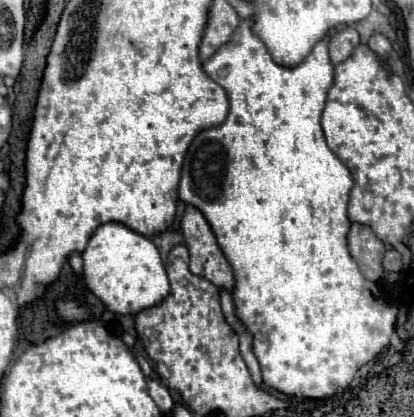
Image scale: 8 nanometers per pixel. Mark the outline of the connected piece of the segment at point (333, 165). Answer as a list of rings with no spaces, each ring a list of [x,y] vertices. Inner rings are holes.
[[[252,17],[240,19],[240,25],[232,33],[230,41],[226,45],[222,45],[202,65],[202,69],[208,73],[208,77],[212,81],[216,81],[226,91],[228,101],[230,101],[230,111],[228,111],[228,117],[226,117],[226,121],[222,125],[202,129],[196,135],[196,139],[190,143],[186,159],[184,159],[184,165],[182,165],[182,179],[180,179],[178,193],[180,193],[180,199],[184,203],[194,205],[194,207],[198,207],[204,213],[206,221],[210,223],[210,227],[212,227],[212,231],[214,231],[214,235],[218,239],[220,249],[224,251],[228,263],[234,269],[236,287],[232,289],[232,297],[234,297],[234,303],[236,303],[236,313],[244,321],[248,331],[254,335],[254,355],[260,361],[264,383],[270,385],[272,389],[280,391],[280,393],[288,393],[288,395],[294,395],[294,397],[324,399],[324,397],[330,397],[334,393],[344,391],[350,385],[354,373],[362,365],[370,363],[388,345],[390,335],[394,333],[396,307],[386,303],[382,293],[380,293],[380,287],[376,283],[368,281],[360,273],[358,263],[350,257],[348,245],[346,245],[346,233],[350,229],[350,221],[348,221],[348,215],[346,215],[346,205],[348,205],[348,193],[350,193],[354,183],[352,183],[352,175],[350,175],[348,167],[328,149],[328,145],[324,141],[322,127],[320,127],[320,117],[322,117],[322,111],[324,111],[324,105],[326,105],[326,95],[328,95],[328,91],[330,91],[330,87],[334,83],[334,65],[332,65],[332,61],[328,57],[328,45],[330,45],[332,33],[326,33],[314,45],[312,53],[302,63],[298,63],[294,67],[284,67],[284,65],[278,65],[270,57],[270,53],[266,51],[266,45],[262,43],[260,37],[254,35],[252,27],[254,27],[254,19]]]

